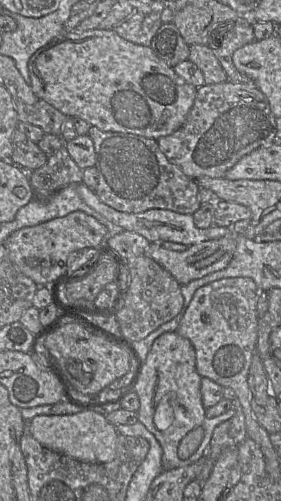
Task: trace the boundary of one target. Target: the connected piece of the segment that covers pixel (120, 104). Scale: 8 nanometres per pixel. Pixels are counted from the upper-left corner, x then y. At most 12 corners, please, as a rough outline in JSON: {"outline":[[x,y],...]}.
{"outline":[[112,30],[38,49],[34,94],[67,118],[155,140],[197,88]]}

